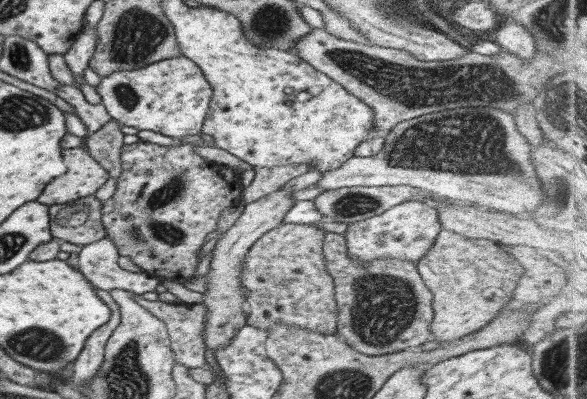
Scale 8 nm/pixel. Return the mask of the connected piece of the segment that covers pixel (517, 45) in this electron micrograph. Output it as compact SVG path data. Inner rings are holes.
M502 21L495 33L494 41L507 51L517 54L523 62L529 62L531 58L536 57L537 49L533 35L519 24Z

